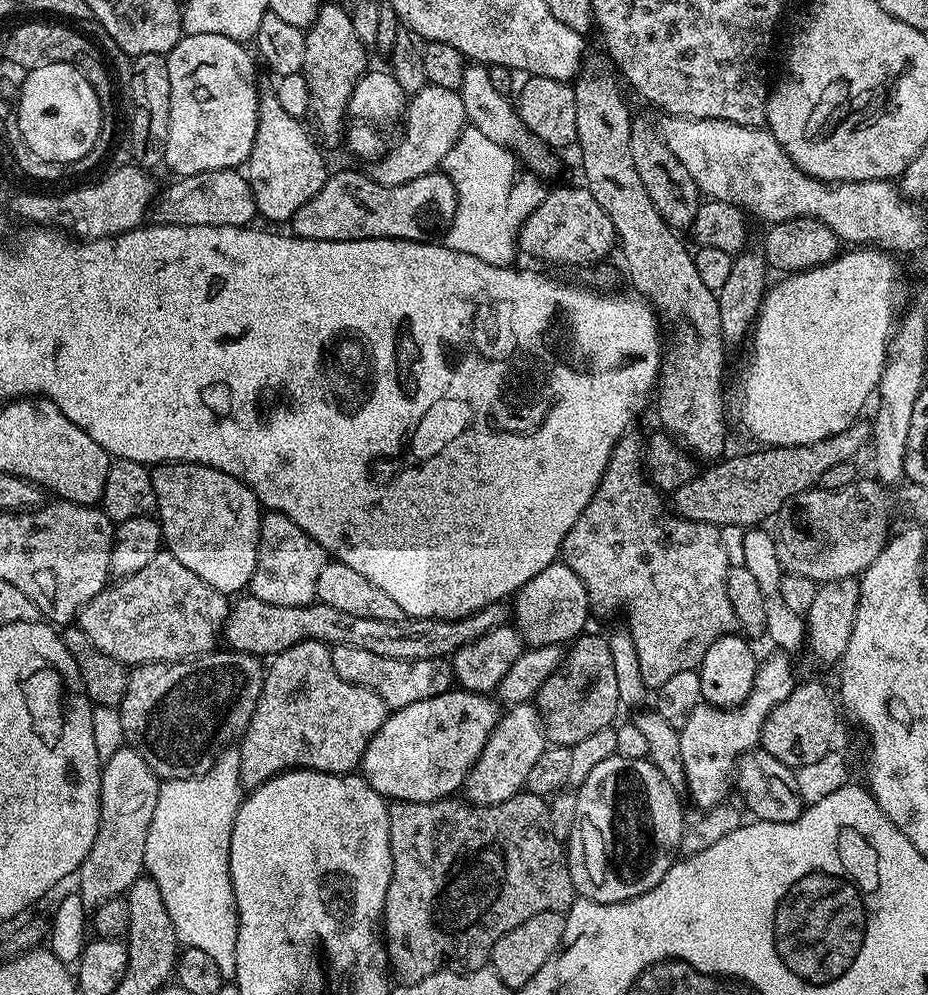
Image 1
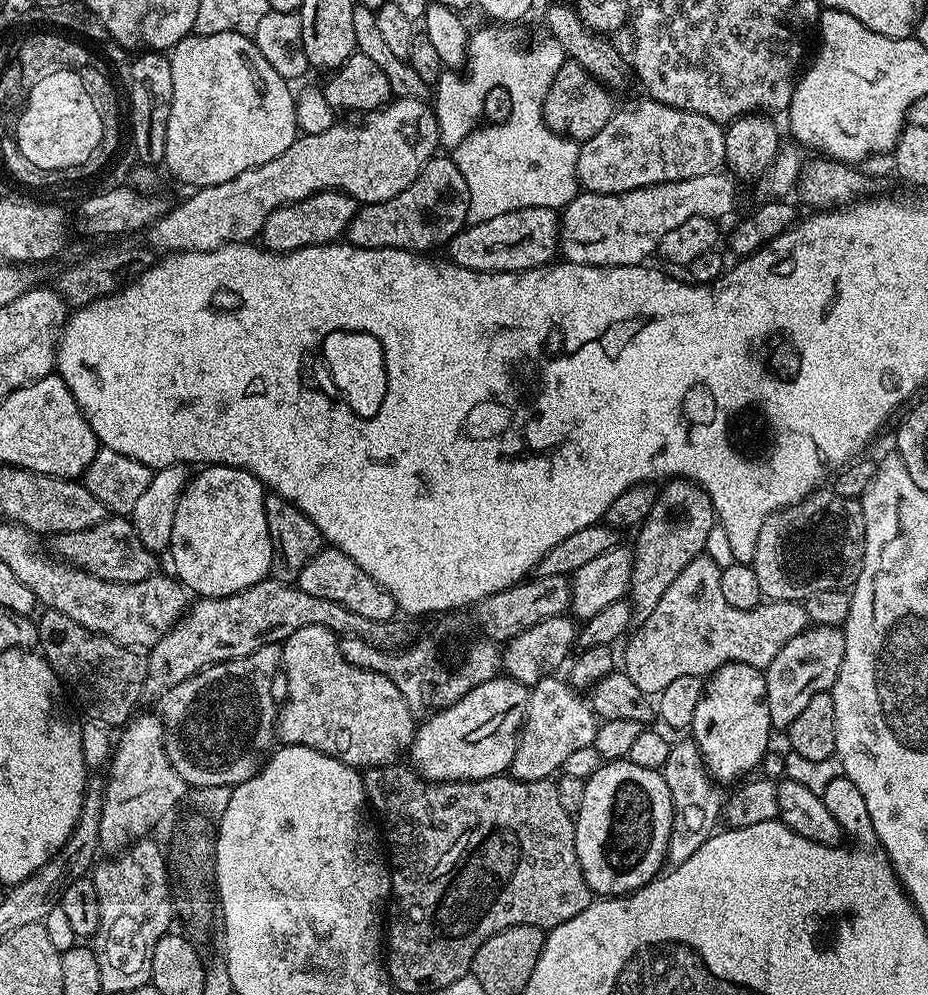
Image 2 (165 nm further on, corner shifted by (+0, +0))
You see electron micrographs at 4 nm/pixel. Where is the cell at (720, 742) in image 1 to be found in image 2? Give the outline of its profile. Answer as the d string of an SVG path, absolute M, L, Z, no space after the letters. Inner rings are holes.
M691 738L672 744L670 758L666 758L662 775L672 799L672 825L666 860L669 865L675 866L686 862L686 858L690 858L690 854L694 854L694 850L698 850L698 846L705 844L717 831L726 796L723 791L719 792L721 789L708 775L708 769L696 748L696 741Z

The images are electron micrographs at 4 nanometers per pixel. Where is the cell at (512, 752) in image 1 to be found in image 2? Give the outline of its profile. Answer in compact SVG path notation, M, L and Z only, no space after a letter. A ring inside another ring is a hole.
M547 676L531 685L528 693L528 714L516 742L510 775L529 784L535 780L555 777L563 769L566 758L583 748L592 747L598 727L598 717L592 705L567 679Z

